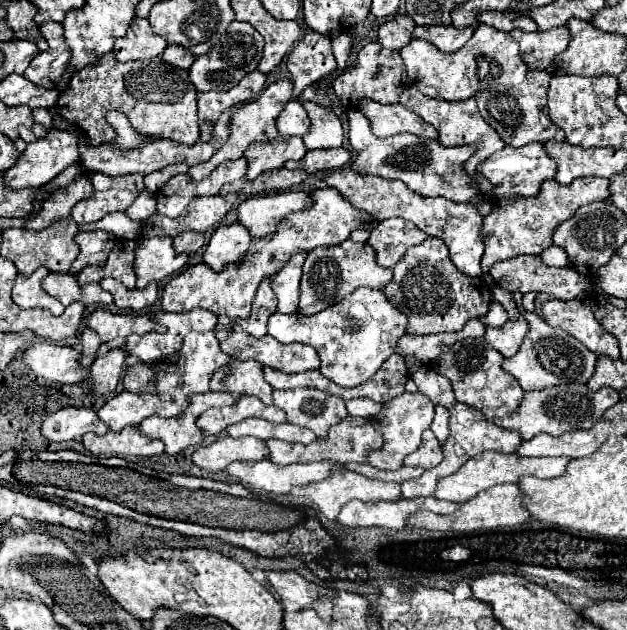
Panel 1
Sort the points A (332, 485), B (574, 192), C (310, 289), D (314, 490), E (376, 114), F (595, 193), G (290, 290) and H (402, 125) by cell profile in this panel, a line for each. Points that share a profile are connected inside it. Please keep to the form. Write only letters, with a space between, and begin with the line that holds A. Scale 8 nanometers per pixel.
A D
B F
C
E H
G

